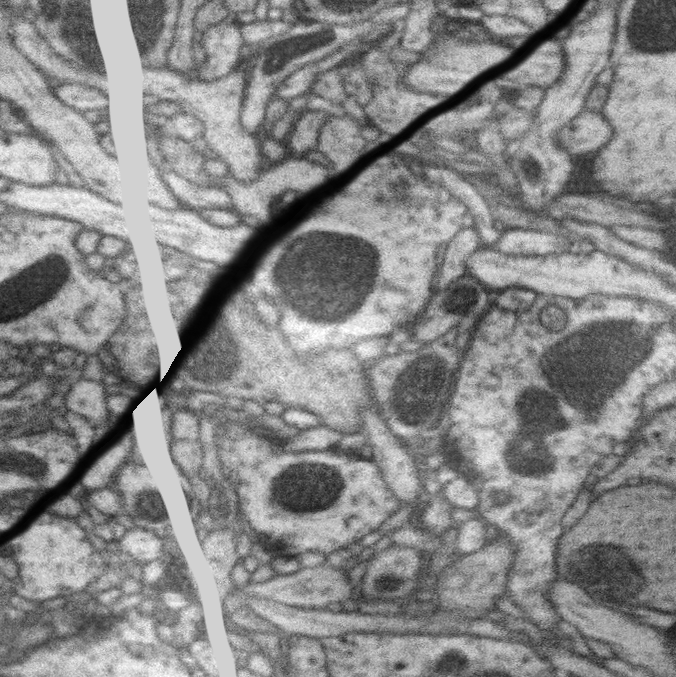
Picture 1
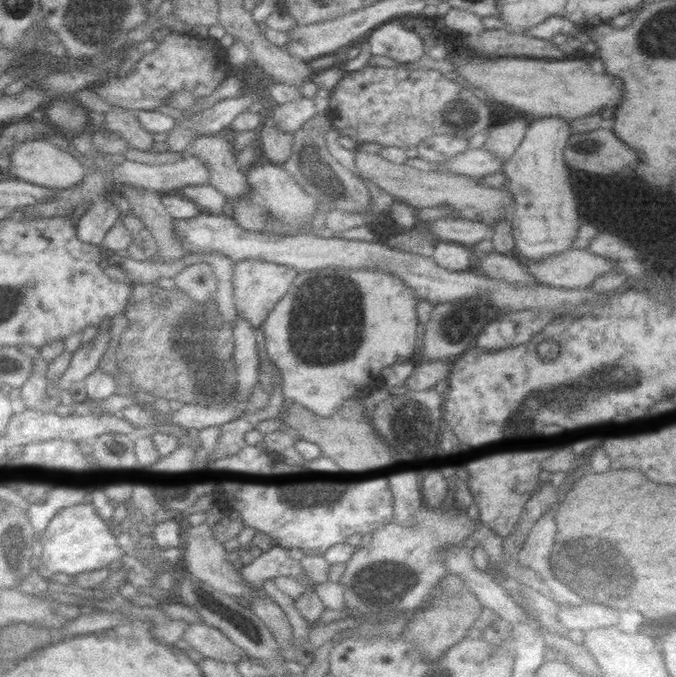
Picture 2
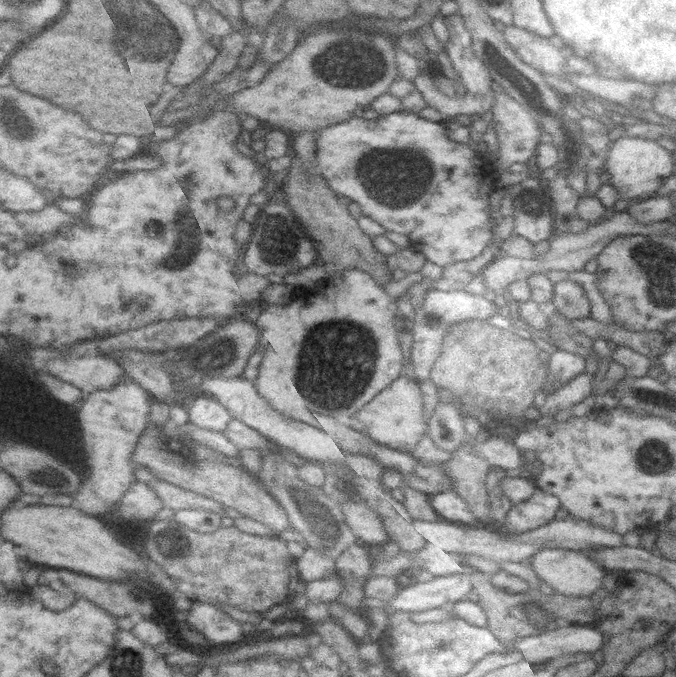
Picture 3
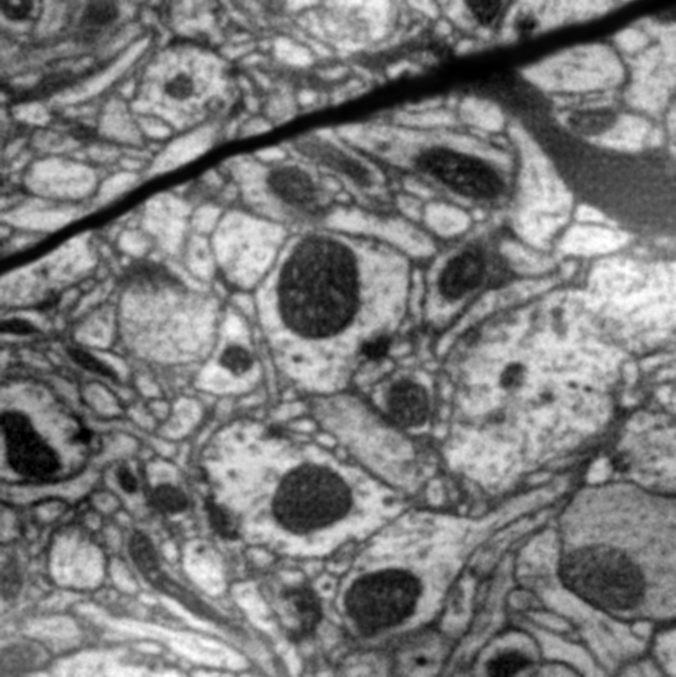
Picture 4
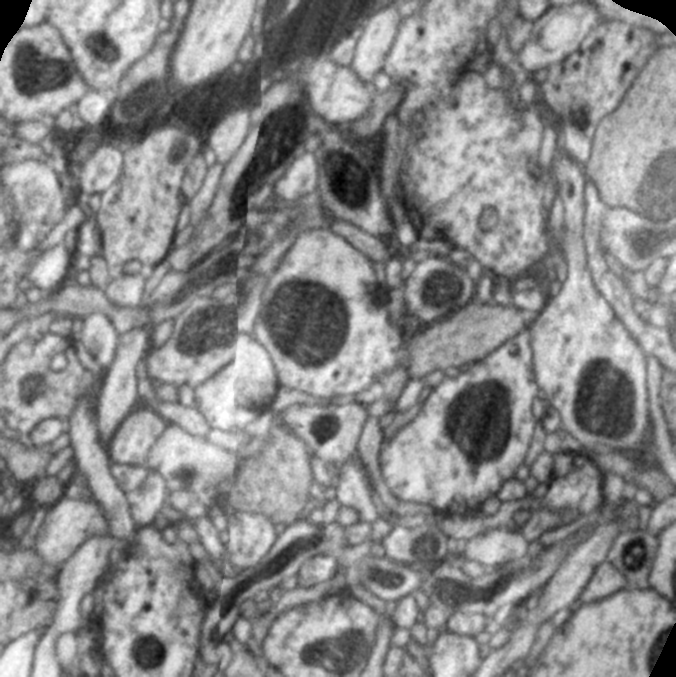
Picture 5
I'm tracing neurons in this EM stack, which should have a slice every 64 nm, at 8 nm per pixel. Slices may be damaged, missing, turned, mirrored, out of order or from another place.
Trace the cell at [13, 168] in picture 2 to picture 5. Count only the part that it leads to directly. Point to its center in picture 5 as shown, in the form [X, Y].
[67, 524]

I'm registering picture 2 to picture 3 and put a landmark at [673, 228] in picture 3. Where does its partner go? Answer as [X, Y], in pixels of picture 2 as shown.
[29, 490]

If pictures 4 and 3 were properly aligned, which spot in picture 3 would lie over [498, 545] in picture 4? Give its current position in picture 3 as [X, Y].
[225, 82]

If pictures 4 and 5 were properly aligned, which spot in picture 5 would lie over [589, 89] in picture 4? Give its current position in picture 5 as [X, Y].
[243, 19]

